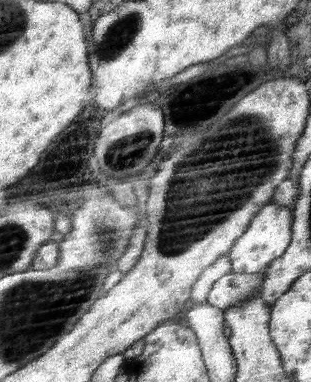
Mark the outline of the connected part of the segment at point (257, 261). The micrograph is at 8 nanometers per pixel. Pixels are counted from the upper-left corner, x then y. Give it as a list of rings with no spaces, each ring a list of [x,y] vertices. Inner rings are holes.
[[[273,202],[269,203],[253,219],[249,230],[239,240],[237,245],[231,249],[229,254],[232,259],[232,270],[255,274],[267,271],[278,258],[281,258],[292,245],[295,223],[295,214],[290,206],[279,206]]]

